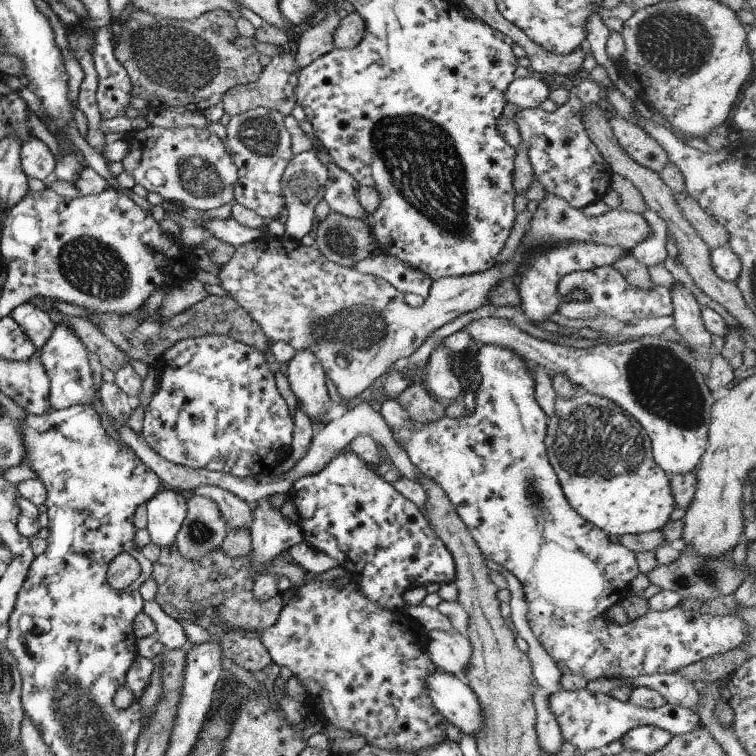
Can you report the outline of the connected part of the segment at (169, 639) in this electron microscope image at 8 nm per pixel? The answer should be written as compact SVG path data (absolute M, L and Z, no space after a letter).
M154 600L143 602L142 611L151 619L157 632L158 641L164 649L171 650L188 646L181 625L167 615Z

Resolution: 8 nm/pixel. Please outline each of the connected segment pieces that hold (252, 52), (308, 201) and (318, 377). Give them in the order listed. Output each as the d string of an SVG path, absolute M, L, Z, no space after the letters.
M215 9L212 11L207 11L201 16L194 18L192 21L177 21L175 19L163 19L160 16L153 16L144 13L143 11L132 11L128 16L128 19L124 23L119 23L121 25L120 34L115 37L115 44L113 44L114 57L118 60L118 63L124 68L127 76L130 78L132 84L132 96L137 98L142 98L147 102L147 110L152 110L155 112L184 112L185 110L190 111L203 111L206 108L214 107L219 104L222 99L223 94L227 92L231 87L237 85L244 85L247 83L255 82L262 72L262 67L259 65L258 50L255 49L253 39L241 36L238 30L235 28L235 21L227 11L221 9Z
M303 151L295 157L291 157L283 174L281 175L280 185L281 192L284 198L284 210L286 210L286 220L284 222L284 236L287 239L300 240L303 236L307 235L307 232L311 230L311 224L313 224L313 208L319 204L319 201L324 195L325 181L328 179L328 170L326 166L323 166L322 162L316 157L315 151Z
M297 350L293 358L290 358L290 361L286 365L286 379L292 395L298 402L297 408L307 415L313 429L321 428L321 426L327 424L327 412L331 408L331 401L325 389L326 376L319 361L308 350Z

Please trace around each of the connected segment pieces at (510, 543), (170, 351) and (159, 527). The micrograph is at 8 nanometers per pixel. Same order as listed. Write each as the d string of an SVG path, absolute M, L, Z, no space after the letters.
M482 345L474 363L481 381L472 392L474 410L470 415L458 418L443 415L430 423L414 423L393 398L385 400L378 412L411 464L443 489L484 558L506 568L521 583L528 606L525 616L529 628L558 669L583 675L587 682L597 677L675 673L704 658L741 646L747 636L747 625L737 615L688 613L675 605L661 612L648 609L639 620L622 625L604 619L604 610L628 594L628 583L638 573L634 552L583 520L563 496L544 445L548 417L533 397L533 377L523 360L509 349Z
M203 335L193 339L181 339L171 346L171 348L168 348L161 357L163 358L163 366L165 368L161 372L157 391L153 393L152 399L149 400L149 403L144 409L144 417L140 431L145 442L159 456L162 456L169 462L192 469L207 469L213 472L232 474L236 477L255 476L255 472L259 472L263 468L265 468L265 472L261 474L269 476L285 460L287 454L290 452L294 422L292 421L285 401L278 393L274 381L274 374L270 371L270 366L263 357L263 353L255 350L253 347L233 340L227 335Z
M161 487L146 502L146 528L149 540L159 548L176 540L186 515L186 500L179 491Z

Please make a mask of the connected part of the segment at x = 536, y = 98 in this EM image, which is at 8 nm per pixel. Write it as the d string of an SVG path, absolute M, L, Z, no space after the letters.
M514 78L505 89L504 99L519 109L539 107L551 89L537 78Z

